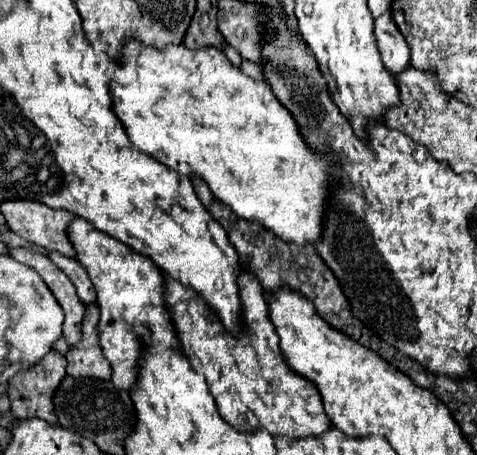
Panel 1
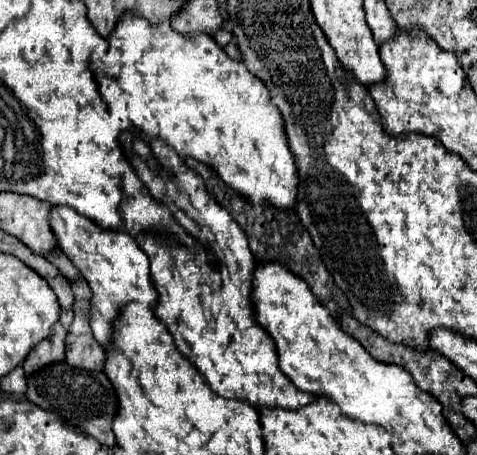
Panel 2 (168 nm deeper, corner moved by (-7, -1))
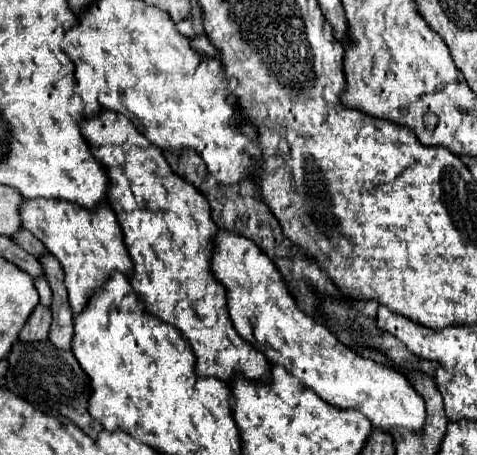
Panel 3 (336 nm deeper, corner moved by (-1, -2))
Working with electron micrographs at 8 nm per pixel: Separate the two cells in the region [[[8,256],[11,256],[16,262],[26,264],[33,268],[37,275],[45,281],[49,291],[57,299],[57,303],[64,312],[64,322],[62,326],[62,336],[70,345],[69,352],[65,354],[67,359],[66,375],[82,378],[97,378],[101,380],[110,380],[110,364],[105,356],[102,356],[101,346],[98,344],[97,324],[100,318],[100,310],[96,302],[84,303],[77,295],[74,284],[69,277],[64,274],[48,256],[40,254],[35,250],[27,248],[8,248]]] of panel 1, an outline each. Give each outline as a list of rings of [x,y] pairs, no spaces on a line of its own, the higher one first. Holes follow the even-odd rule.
[[[8,248],[8,256],[16,262],[33,268],[37,275],[45,281],[49,291],[57,299],[57,303],[64,312],[62,336],[69,345],[73,345],[81,338],[82,317],[85,315],[85,305],[77,295],[74,284],[48,256],[27,248]]]
[[[96,302],[84,303],[85,315],[82,317],[81,338],[70,345],[67,359],[66,375],[82,378],[110,380],[110,364],[102,356],[98,344],[97,324],[100,310]]]

